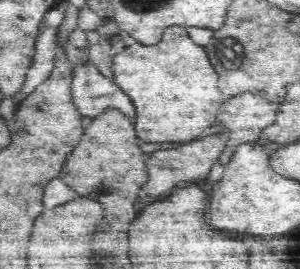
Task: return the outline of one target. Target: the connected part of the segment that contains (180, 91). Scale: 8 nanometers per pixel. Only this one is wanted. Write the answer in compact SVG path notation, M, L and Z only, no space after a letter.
M184 25L168 26L161 39L152 45L138 41L130 46L127 45L122 52L115 54L112 71L114 71L114 82L130 95L138 108L136 110L138 118L134 122L136 134L148 142L172 140L172 142L185 143L197 139L206 128L216 124L216 114L218 114L220 106L226 102L218 88L220 76L212 68L212 64L206 56L205 45L196 43Z

